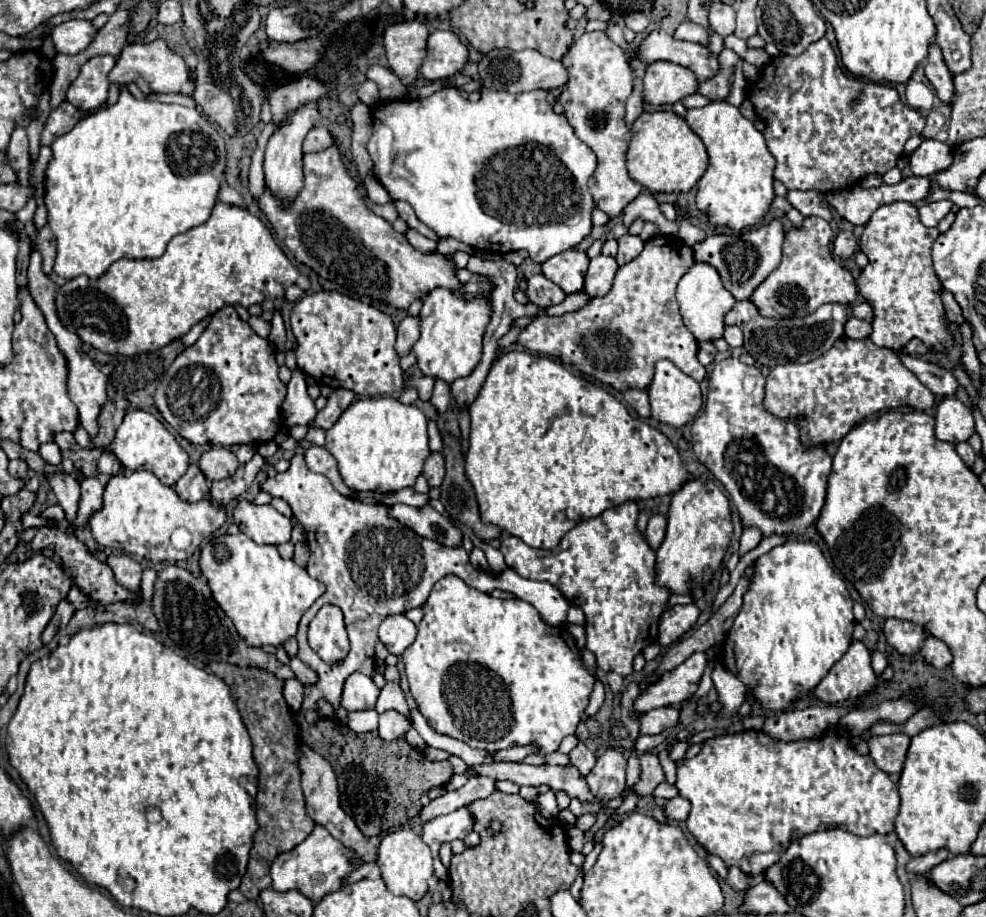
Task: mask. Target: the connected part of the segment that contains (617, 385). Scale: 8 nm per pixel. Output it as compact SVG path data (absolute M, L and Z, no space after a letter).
M656 235L644 243L644 249L636 259L618 267L612 289L606 295L588 299L588 303L582 309L572 313L564 313L558 317L536 315L532 323L520 331L518 345L540 355L558 357L562 363L572 365L580 373L600 383L606 383L620 393L628 389L648 389L654 375L654 365L660 359L670 359L676 367L680 367L680 371L684 371L700 383L706 377L706 367L702 367L696 359L698 341L682 323L676 303L676 285L682 279L682 275L688 273L692 263L692 249L680 237Z

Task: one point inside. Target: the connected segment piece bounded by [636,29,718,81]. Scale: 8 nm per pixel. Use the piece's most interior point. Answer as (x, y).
(659, 46)

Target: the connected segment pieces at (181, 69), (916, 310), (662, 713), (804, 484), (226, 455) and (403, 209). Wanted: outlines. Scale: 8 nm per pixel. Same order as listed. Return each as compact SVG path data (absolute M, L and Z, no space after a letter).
M154 39L150 43L132 43L122 49L120 59L112 67L108 79L112 83L138 83L140 89L150 93L180 93L180 87L188 81L188 67L184 59L168 47L164 39Z
M904 201L878 207L866 223L860 237L860 249L868 257L868 265L862 269L856 283L858 293L874 311L874 331L870 339L878 347L902 349L914 337L930 351L946 351L952 347L954 337L940 299L944 287L934 273L930 257L932 243L938 235L938 229L920 223L916 205Z
M660 707L640 715L640 735L660 735L664 729L678 723L680 711L676 707Z
M734 357L720 361L708 377L708 397L704 411L692 425L692 449L700 463L726 487L730 499L736 503L744 527L760 529L762 537L770 535L802 535L810 527L824 507L826 481L832 469L832 457L822 445L804 447L800 431L792 421L778 419L762 407L764 377L760 369L740 363Z
M224 447L210 449L200 459L200 469L202 469L202 473L206 475L208 481L232 477L238 467L240 467L240 463L238 463L236 455L230 449L224 449Z
M392 201L394 203L394 207L398 209L398 215L412 227L412 229L416 229L416 231L420 231L422 235L426 235L426 237L432 237L434 241L438 239L436 235L434 235L434 231L432 229L428 229L424 223L420 223L418 221L418 217L414 215L414 211L412 211L412 207L408 205L408 203L404 203L404 201Z

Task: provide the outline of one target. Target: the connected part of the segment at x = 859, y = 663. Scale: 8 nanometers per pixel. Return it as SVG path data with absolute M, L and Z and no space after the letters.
M854 641L844 657L834 663L828 675L812 691L812 697L824 703L842 703L870 695L880 683L880 677L870 667L870 651L862 641Z

